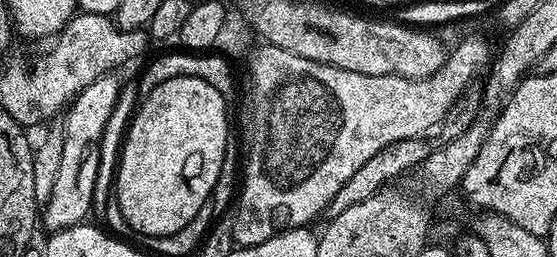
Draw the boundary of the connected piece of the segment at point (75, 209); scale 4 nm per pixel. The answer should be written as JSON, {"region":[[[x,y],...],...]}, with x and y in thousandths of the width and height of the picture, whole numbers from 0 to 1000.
{"region":[[[196,284],[162,315],[162,331],[154,331],[154,346],[147,346],[147,362],[140,362],[118,424],[111,463],[111,630],[104,654],[104,689],[97,700],[97,739],[90,747],[90,782],[75,794],[75,883],[77,895],[81,883],[81,903],[126,891],[160,848],[165,786],[172,774],[172,708],[180,696],[180,568],[187,556],[187,506],[215,385],[212,296]]]}

